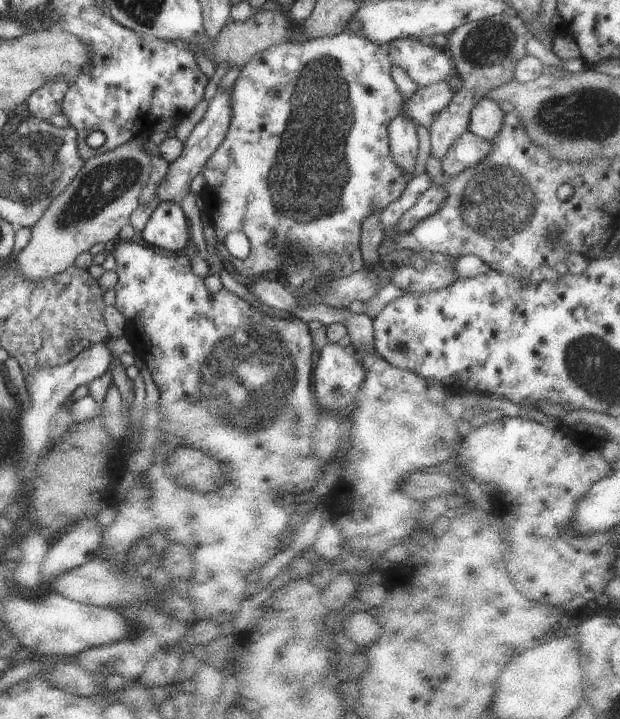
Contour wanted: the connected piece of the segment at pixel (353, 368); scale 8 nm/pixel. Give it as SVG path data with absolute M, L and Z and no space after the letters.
M326 343L314 368L314 392L320 408L333 413L345 412L354 403L357 393L364 382L365 370L356 360L355 354L348 352L338 343Z

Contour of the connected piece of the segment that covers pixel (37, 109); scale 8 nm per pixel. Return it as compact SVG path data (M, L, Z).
M60 78L37 88L27 100L31 116L46 120L50 116L60 114L63 98L69 85L68 81Z

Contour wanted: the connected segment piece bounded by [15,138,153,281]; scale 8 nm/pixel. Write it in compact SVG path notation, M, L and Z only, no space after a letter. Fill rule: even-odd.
M134 138L85 160L84 166L74 177L74 180L52 200L44 214L32 226L30 241L15 258L21 275L35 281L50 278L74 265L76 257L84 251L89 251L94 244L99 242L107 244L110 240L118 239L118 233L123 226L128 224L130 214L138 208L140 193L149 181L152 157L152 153L144 149L144 144Z

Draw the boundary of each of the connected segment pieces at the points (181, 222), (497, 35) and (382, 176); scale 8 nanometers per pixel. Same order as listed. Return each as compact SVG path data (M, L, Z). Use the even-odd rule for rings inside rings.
M162 201L151 212L142 231L143 239L150 246L160 246L172 253L188 244L188 222L178 203Z
M513 12L472 21L453 30L448 38L446 50L454 60L456 74L462 79L463 85L428 126L430 154L434 158L442 160L453 140L469 130L472 109L488 90L514 79L516 64L528 54L525 44L530 37L524 20Z
M345 31L325 37L295 39L274 45L267 51L255 54L243 66L229 98L231 119L228 130L201 170L206 184L199 193L204 204L203 211L208 215L216 233L215 246L220 256L234 264L236 275L242 281L250 282L254 278L270 275L284 278L285 284L301 286L307 280L315 278L316 272L322 268L331 269L332 266L338 266L340 271L344 271L342 276L347 277L363 267L364 261L359 247L363 218L378 209L384 209L390 202L400 198L402 191L412 179L400 170L389 149L388 125L399 115L404 104L404 98L392 79L392 65L386 46L372 42L368 37L360 34ZM233 230L241 230L251 242L250 256L245 259L232 256L224 244L226 235Z

